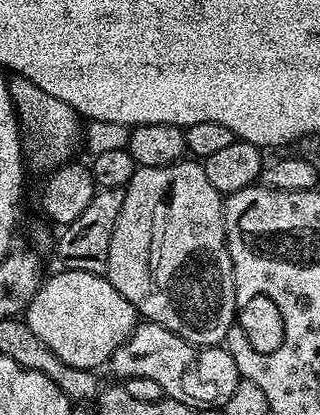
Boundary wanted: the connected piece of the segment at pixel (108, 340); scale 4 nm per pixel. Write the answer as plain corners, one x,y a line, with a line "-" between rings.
66,268
61,270
55,276
47,275
38,285
38,293
30,299
30,304
26,307
24,319
26,325
68,366
76,370
98,370
98,367
105,365
110,357
126,339
133,334
140,317
134,311
134,307
112,286
112,282
107,280
105,275
96,272
85,272
84,270
72,270

